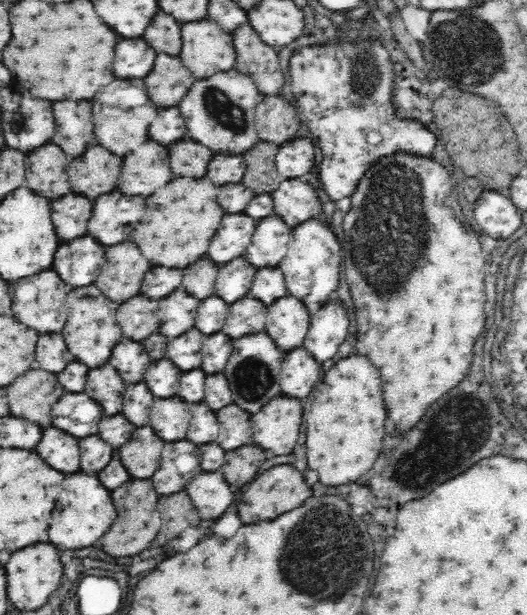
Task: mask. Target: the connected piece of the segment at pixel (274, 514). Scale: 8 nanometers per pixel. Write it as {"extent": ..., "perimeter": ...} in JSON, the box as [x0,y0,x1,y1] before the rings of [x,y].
{"extent":[238,466,310,524],"perimeter":[[[274,466],[274,468],[266,470],[262,476],[258,476],[248,486],[248,490],[242,496],[242,502],[238,504],[238,516],[240,516],[242,524],[276,520],[280,514],[302,506],[306,498],[310,498],[310,490],[304,484],[304,476],[300,472],[296,472],[296,468],[292,468],[292,466]]]}

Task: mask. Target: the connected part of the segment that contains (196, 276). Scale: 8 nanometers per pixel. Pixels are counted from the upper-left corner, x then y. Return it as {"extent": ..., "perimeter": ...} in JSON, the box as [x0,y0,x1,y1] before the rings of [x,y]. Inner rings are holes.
{"extent":[182,258,218,298],"perimeter":[[[202,258],[196,264],[190,264],[184,270],[184,282],[182,286],[186,292],[190,292],[194,298],[208,298],[214,294],[214,280],[218,274],[218,266],[210,258]]]}

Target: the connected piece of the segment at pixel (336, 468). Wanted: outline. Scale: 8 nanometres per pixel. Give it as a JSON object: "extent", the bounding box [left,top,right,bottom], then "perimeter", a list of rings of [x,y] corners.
{"extent":[304,356,386,486],"perimeter":[[[350,356],[328,370],[324,380],[316,384],[310,410],[304,410],[306,422],[306,458],[308,468],[316,470],[320,484],[342,486],[356,482],[366,474],[382,446],[354,446],[354,444],[382,444],[386,426],[386,408],[382,400],[382,378],[378,368],[364,356]]]}

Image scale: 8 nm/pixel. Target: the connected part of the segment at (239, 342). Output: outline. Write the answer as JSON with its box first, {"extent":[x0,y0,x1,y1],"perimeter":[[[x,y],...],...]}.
{"extent":[222,330,287,414],"perimeter":[[[264,330],[262,334],[256,333],[233,340],[234,352],[222,373],[228,380],[234,404],[250,414],[256,414],[272,399],[284,396],[280,390],[279,376],[287,351],[278,348]]]}

